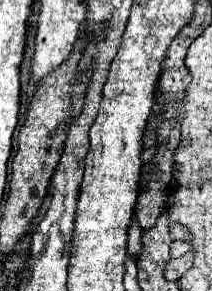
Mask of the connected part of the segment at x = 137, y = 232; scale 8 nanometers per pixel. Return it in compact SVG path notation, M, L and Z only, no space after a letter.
M132 217L130 229L128 229L128 255L132 259L136 259L142 253L142 233L144 233L144 229L140 227L138 219Z

